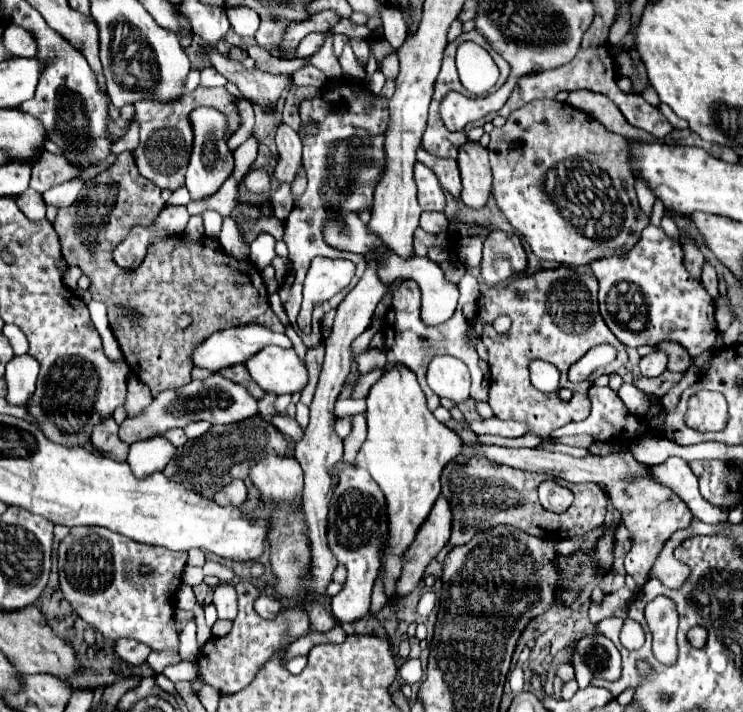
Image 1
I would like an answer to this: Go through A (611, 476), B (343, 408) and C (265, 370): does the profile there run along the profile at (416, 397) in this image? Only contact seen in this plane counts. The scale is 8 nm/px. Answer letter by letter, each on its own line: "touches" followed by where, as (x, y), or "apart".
A: touches (458, 453)
B: touches (366, 407)
C: apart

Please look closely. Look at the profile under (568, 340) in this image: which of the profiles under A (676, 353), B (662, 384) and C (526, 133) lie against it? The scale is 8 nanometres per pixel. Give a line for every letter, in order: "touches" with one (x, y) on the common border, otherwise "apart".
A: apart
B: apart
C: touches (572, 265)

